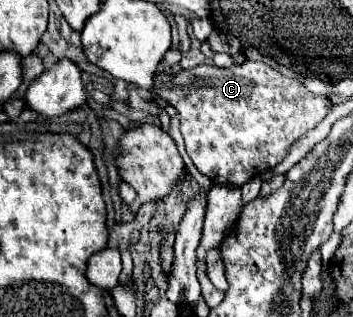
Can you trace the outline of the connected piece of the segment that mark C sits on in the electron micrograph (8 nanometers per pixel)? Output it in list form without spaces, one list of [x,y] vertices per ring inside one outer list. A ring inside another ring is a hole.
[[[247,61],[233,67],[197,65],[193,69],[181,69],[177,73],[157,73],[153,91],[159,99],[173,105],[179,111],[181,133],[185,139],[187,155],[201,175],[209,177],[215,185],[241,187],[253,175],[265,173],[285,159],[289,147],[329,113],[331,101],[323,95],[307,91],[297,79],[289,79],[261,61]]]

